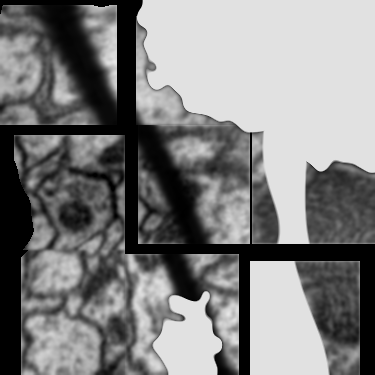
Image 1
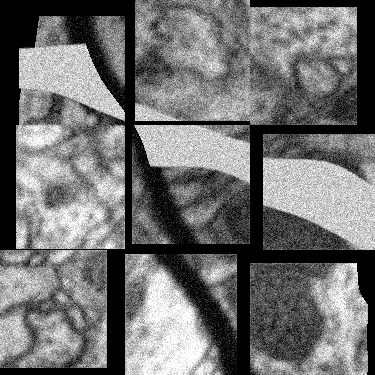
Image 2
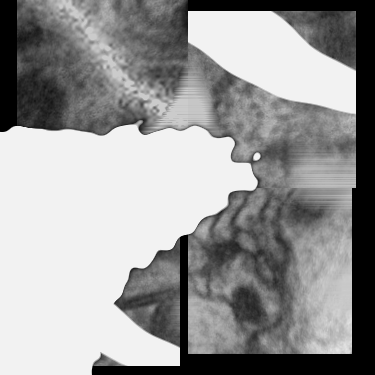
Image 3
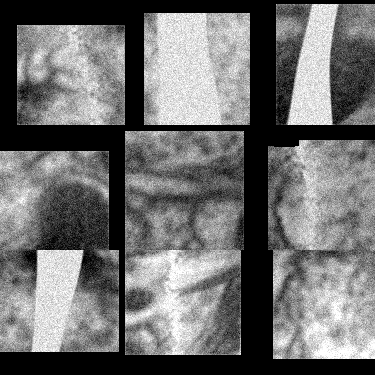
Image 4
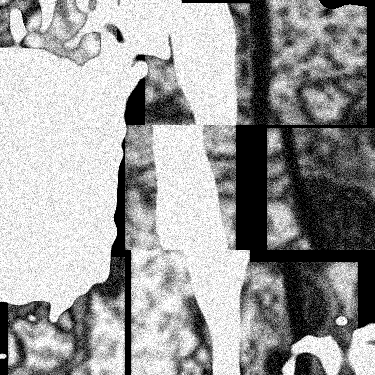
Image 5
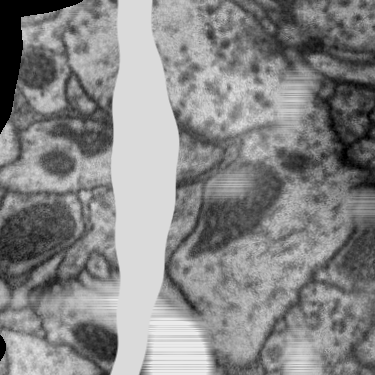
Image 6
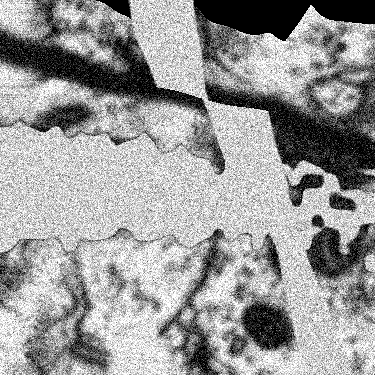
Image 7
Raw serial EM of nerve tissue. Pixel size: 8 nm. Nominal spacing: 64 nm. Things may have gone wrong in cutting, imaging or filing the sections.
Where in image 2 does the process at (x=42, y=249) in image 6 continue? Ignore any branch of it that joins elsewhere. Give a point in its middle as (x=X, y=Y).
(x=68, y=214)

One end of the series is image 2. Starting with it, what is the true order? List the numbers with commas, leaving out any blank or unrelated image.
2, 5, 7, 1, 3, 4, 6

